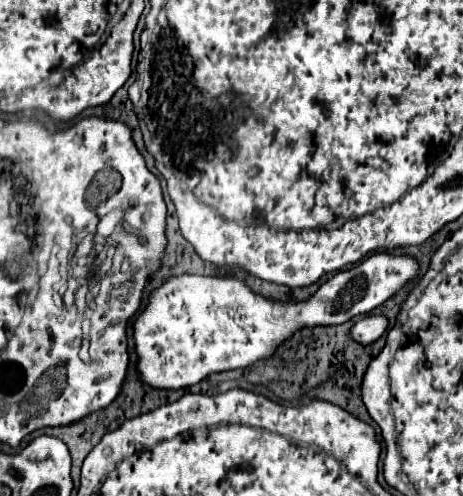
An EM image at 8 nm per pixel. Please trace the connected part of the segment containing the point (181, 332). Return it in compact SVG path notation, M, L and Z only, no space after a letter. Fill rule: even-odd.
M377 252L349 270L331 276L303 302L269 300L255 294L235 276L169 276L151 292L145 310L133 324L137 374L143 384L159 390L193 386L209 374L247 368L275 354L301 328L335 326L369 314L417 276L419 264L411 256Z

